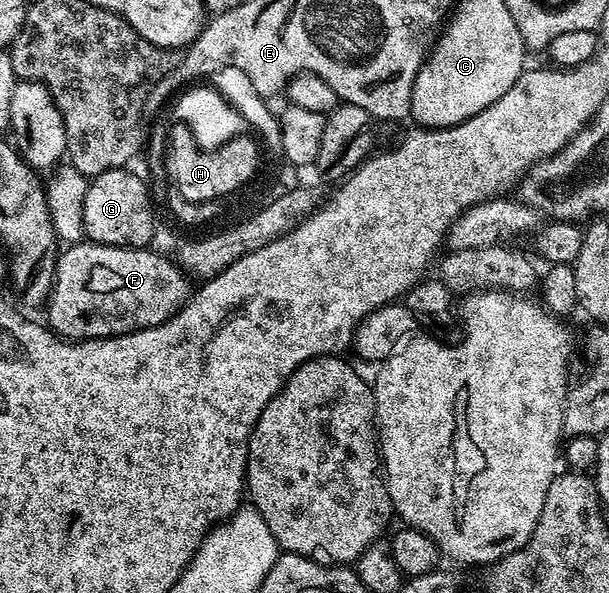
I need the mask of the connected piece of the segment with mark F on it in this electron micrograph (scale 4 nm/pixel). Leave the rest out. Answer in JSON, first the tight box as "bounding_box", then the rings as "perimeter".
{"bounding_box":[46,240,190,341],"perimeter":[[[82,240],[64,250],[56,257],[46,321],[66,341],[113,338],[146,330],[174,318],[190,301],[189,275],[172,257],[157,254],[151,248],[99,245]]]}

